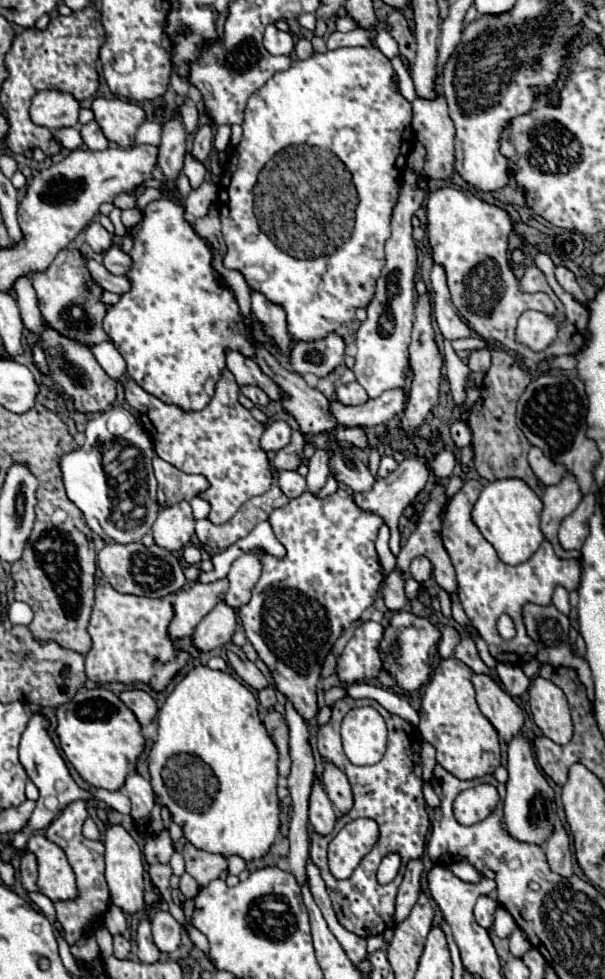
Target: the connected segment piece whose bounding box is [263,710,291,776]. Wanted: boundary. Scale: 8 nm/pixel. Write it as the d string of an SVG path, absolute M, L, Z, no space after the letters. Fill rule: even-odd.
M269 710L269 712L265 714L265 718L263 718L263 724L265 724L265 728L267 728L273 744L275 744L277 750L279 750L279 764L277 764L279 774L281 774L281 776L287 776L287 774L289 774L289 768L291 768L289 744L287 744L287 742L289 742L287 722L285 722L285 718L283 718L279 712Z

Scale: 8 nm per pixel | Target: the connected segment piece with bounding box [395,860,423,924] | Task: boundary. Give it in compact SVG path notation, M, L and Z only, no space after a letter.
M411 860L407 864L407 872L403 876L403 882L399 886L397 900L395 900L395 924L403 922L409 916L413 904L419 898L419 892L421 892L421 884L419 884L421 872L423 872L421 860Z

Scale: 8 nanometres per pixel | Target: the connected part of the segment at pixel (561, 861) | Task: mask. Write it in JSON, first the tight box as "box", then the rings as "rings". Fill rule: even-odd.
{"box":[545,826,573,878],"rings":[[[559,826],[557,832],[553,832],[553,836],[549,838],[549,842],[545,846],[545,854],[547,854],[549,866],[551,866],[551,870],[555,874],[559,874],[563,878],[571,878],[573,876],[569,838],[567,838],[563,826]]]}

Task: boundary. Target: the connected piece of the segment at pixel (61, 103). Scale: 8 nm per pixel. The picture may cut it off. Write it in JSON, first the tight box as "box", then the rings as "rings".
{"box":[29,90,79,130],"rings":[[[43,90],[33,96],[29,114],[37,126],[45,126],[49,130],[75,126],[79,116],[79,102],[71,94],[63,94],[59,90]]]}

